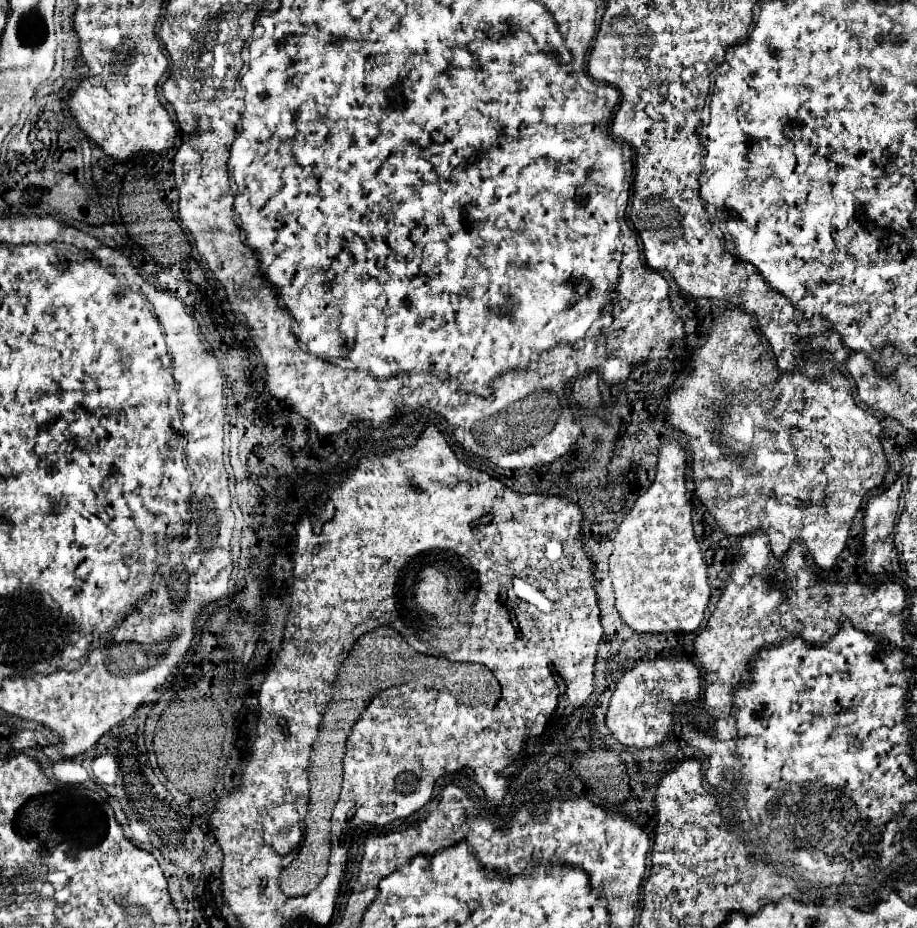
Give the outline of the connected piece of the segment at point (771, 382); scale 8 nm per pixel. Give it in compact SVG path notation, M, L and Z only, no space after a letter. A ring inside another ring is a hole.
M716 309L712 311L712 327L710 331L706 333L706 341L704 345L700 345L698 349L692 349L690 351L690 371L684 379L684 385L670 391L668 395L668 413L666 413L666 421L682 431L686 435L686 441L688 441L688 447L690 447L690 453L692 453L692 481L696 485L696 497L706 505L706 509L712 513L712 517L716 519L716 525L720 527L722 533L730 535L730 537L744 537L748 533L756 533L756 531L764 531L768 537L770 537L770 545L772 545L772 553L778 561L782 561L784 553L790 549L790 545L794 541L804 541L806 547L808 547L808 553L812 555L814 563L820 567L820 569L832 569L836 565L836 559L838 555L844 551L846 547L846 539L848 539L848 531L850 531L850 523L856 515L856 511L860 509L862 505L862 497L864 493L876 489L876 487L882 487L884 483L884 477L888 473L888 461L884 457L884 451L882 451L882 443L880 443L880 433L882 433L882 425L880 421L860 409L856 403L854 403L854 397L852 397L852 391L850 391L850 383L848 379L834 367L830 354L826 351L810 351L806 353L800 361L798 361L798 367L795 371L782 371L778 373L778 367L772 359L772 355L768 353L768 349L764 347L758 331L754 329L752 325L752 319L748 313L740 311L740 309ZM732 429L740 429L744 431L744 437L740 437L742 441L734 441L732 439Z

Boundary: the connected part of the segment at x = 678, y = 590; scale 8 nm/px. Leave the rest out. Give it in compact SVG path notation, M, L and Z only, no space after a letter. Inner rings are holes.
M668 441L660 449L658 471L654 483L636 499L632 511L620 523L610 555L610 579L616 595L616 609L624 623L638 633L692 633L700 627L710 599L706 579L706 563L692 531L692 507L686 497L686 453L676 441Z

